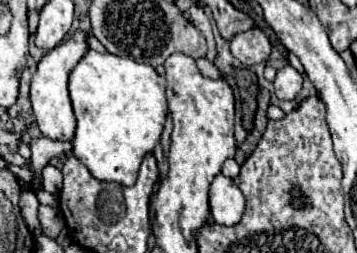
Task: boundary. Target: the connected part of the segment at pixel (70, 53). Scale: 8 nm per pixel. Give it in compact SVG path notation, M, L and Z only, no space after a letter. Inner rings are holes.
M76 32L72 38L64 40L60 46L52 48L40 62L36 68L36 74L32 76L32 90L30 90L30 98L32 98L32 110L34 110L34 118L36 124L42 132L42 136L50 138L50 140L72 140L74 132L76 132L76 118L72 112L72 102L68 96L68 74L70 70L78 64L78 60L86 54L88 46L86 46L86 34L84 32Z

